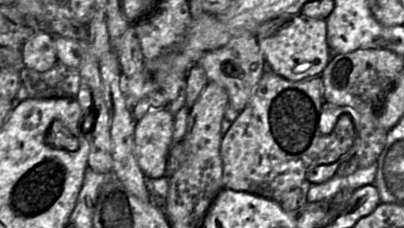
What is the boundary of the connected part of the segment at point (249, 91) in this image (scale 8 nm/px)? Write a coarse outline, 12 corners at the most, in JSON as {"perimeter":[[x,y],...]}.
{"perimeter":[[252,33],[197,64],[239,112],[267,68]]}

